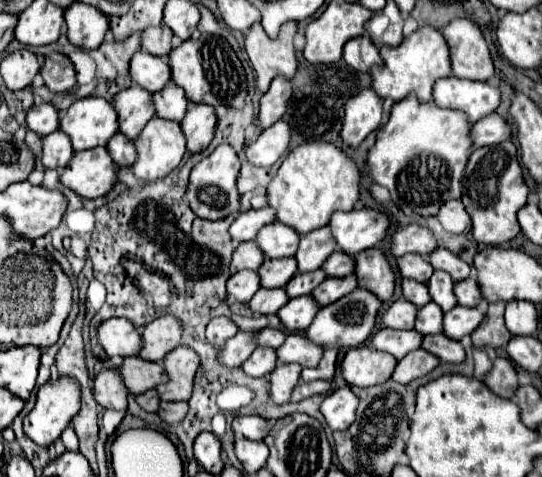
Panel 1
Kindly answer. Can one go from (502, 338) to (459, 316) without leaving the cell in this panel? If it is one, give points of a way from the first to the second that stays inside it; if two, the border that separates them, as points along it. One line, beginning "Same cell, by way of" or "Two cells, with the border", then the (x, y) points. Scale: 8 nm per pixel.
Two cells, with the border (471, 336), (471, 334), (486, 320), (487, 315), (485, 314), (484, 309)

